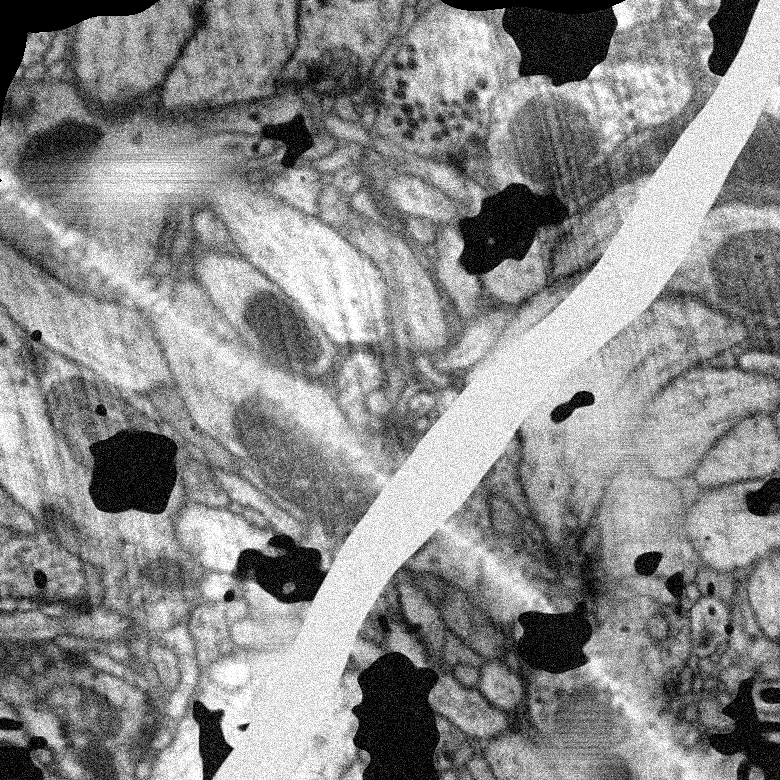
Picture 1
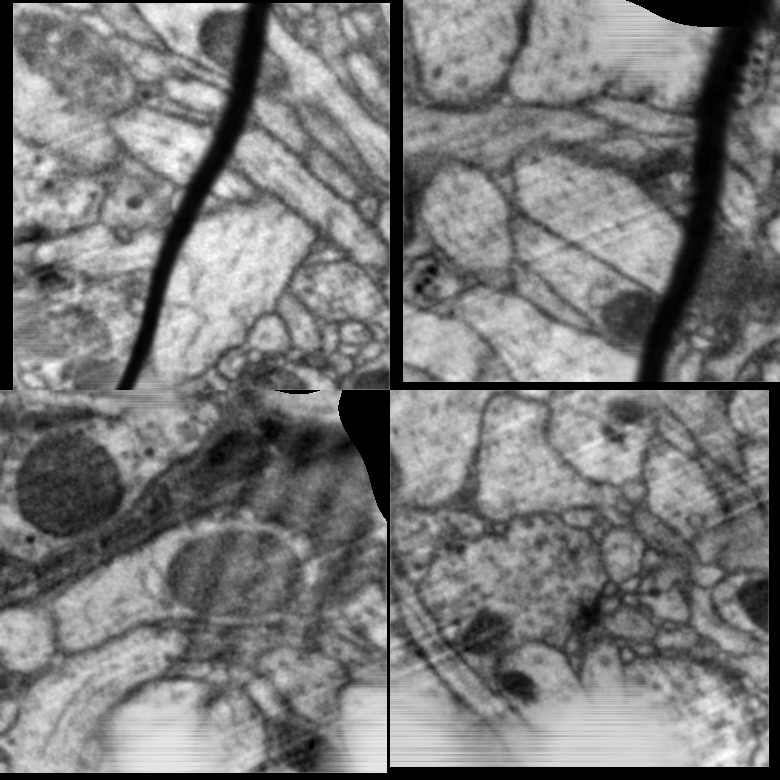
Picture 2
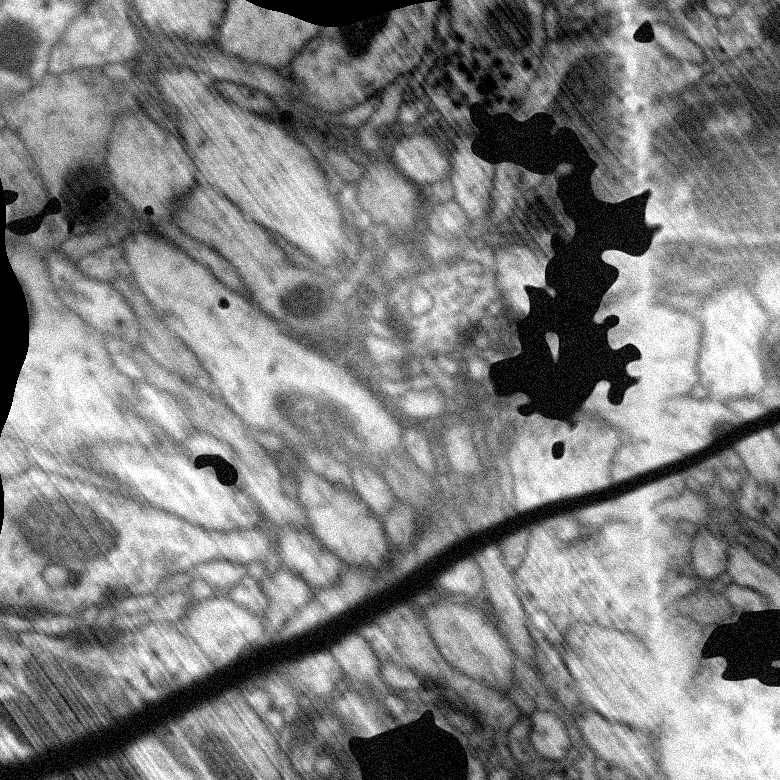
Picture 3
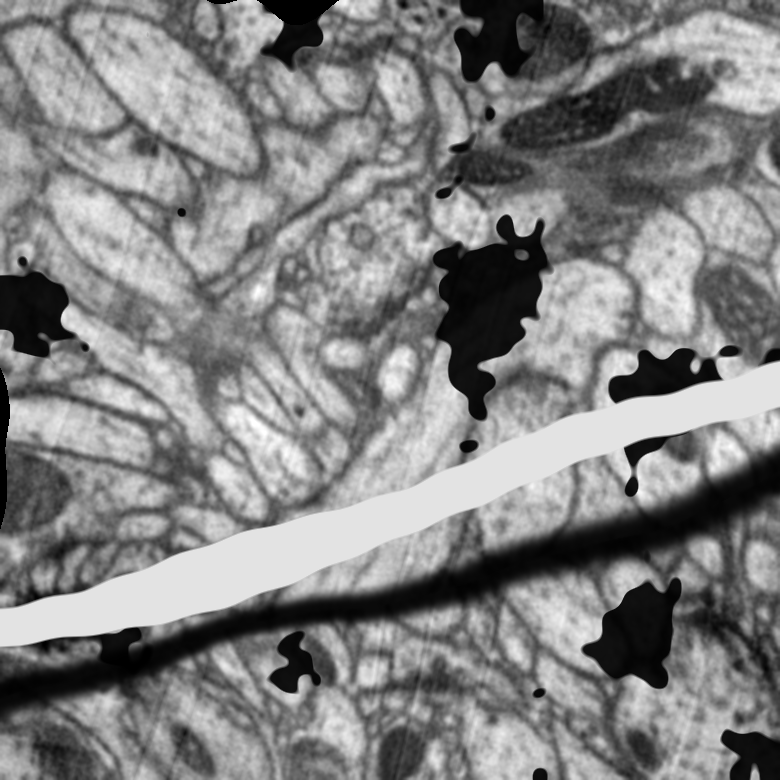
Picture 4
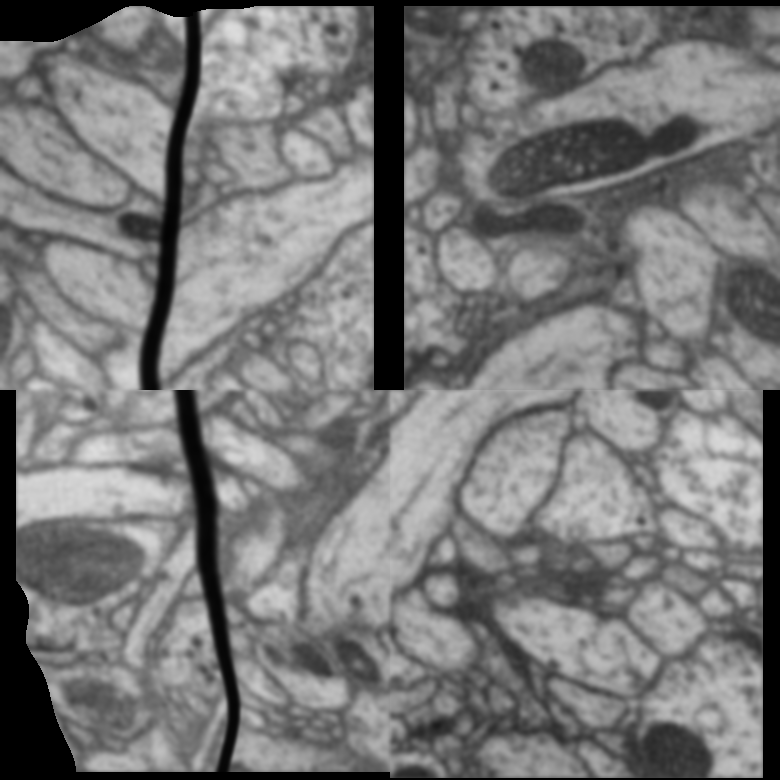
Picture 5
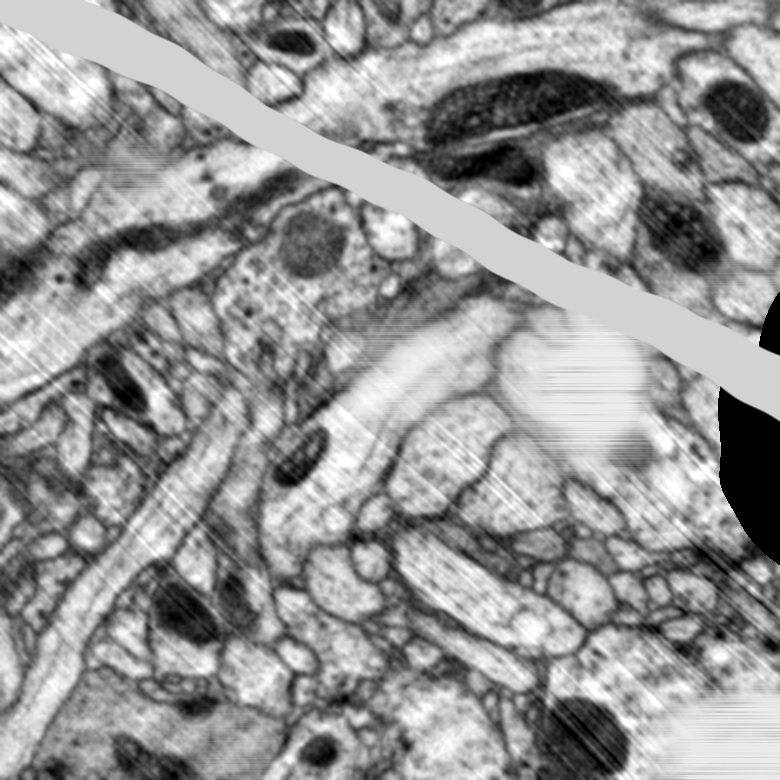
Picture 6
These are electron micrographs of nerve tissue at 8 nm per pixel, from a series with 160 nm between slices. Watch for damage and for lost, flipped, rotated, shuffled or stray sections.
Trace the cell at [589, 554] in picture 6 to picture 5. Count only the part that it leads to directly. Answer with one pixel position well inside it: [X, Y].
[675, 575]

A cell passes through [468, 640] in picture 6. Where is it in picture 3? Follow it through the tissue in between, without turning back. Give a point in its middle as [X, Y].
[631, 750]

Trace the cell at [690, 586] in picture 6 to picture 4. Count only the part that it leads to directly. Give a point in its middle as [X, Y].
[763, 565]

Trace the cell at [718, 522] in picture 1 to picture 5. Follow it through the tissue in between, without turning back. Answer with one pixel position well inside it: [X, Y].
[627, 403]

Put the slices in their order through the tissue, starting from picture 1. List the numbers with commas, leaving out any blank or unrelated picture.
1, 2, 3, 4, 5, 6

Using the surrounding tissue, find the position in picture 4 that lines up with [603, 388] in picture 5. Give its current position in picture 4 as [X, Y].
[572, 360]

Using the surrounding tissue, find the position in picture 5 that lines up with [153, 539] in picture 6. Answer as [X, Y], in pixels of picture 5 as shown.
[241, 574]

